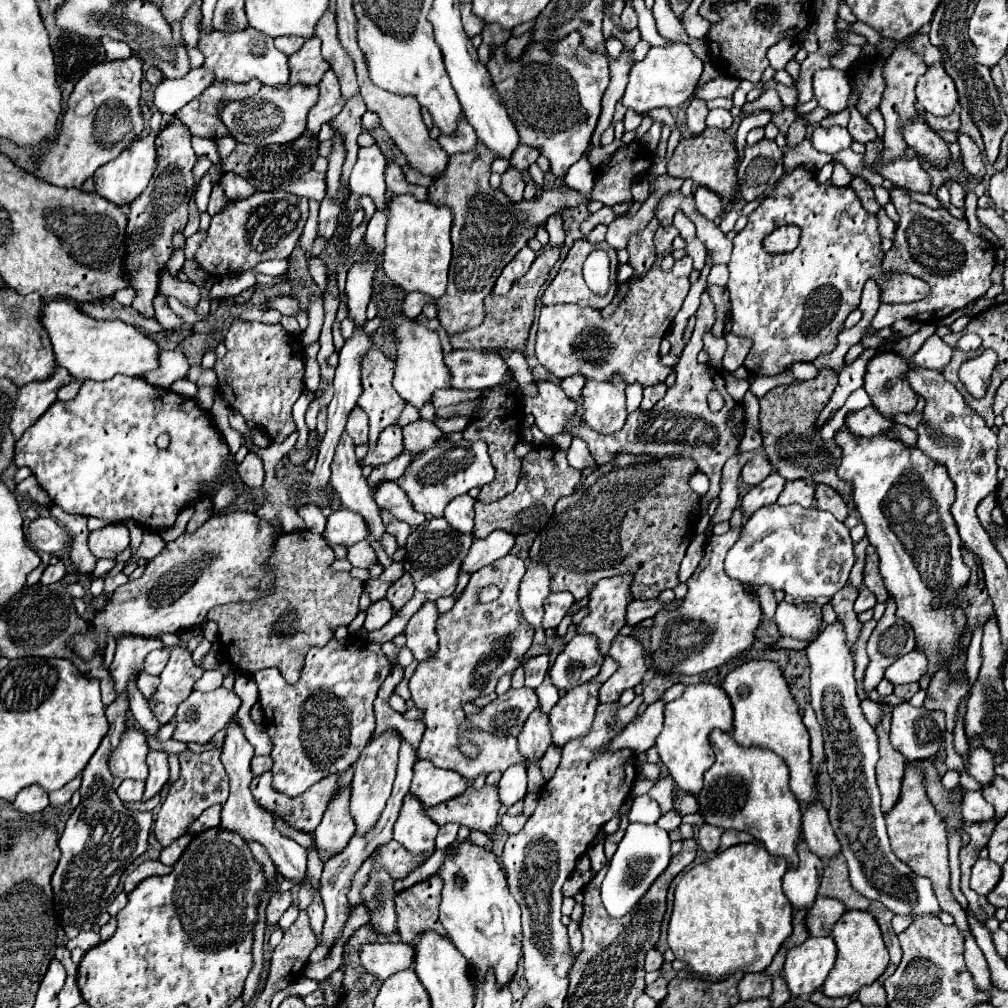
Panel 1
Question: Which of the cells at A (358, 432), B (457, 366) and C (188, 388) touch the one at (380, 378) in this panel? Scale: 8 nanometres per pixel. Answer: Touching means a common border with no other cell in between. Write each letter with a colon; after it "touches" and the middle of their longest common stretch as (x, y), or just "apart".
A: touches (368, 420)
B: apart
C: apart

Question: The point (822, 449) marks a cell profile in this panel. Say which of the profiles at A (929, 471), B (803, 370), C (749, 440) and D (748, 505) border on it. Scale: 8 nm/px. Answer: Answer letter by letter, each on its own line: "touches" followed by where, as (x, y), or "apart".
A: touches (852, 488)
B: touches (810, 379)
C: touches (761, 437)
D: touches (780, 475)

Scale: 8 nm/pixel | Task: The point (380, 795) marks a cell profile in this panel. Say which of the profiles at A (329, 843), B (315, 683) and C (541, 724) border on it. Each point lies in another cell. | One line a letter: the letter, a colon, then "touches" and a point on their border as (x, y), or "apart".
A: touches (349, 809)
B: touches (361, 751)
C: apart

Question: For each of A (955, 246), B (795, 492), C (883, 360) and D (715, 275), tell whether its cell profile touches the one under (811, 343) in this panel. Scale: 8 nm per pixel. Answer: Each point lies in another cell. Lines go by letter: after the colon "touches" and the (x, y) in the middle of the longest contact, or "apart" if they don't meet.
A: touches (915, 277)
B: apart
C: apart
D: touches (728, 276)

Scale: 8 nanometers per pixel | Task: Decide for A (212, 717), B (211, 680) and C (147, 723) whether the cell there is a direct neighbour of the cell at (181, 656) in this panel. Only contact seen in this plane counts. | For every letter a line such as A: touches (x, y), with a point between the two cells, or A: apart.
A: touches (180, 703)
B: touches (198, 679)
C: touches (152, 713)

